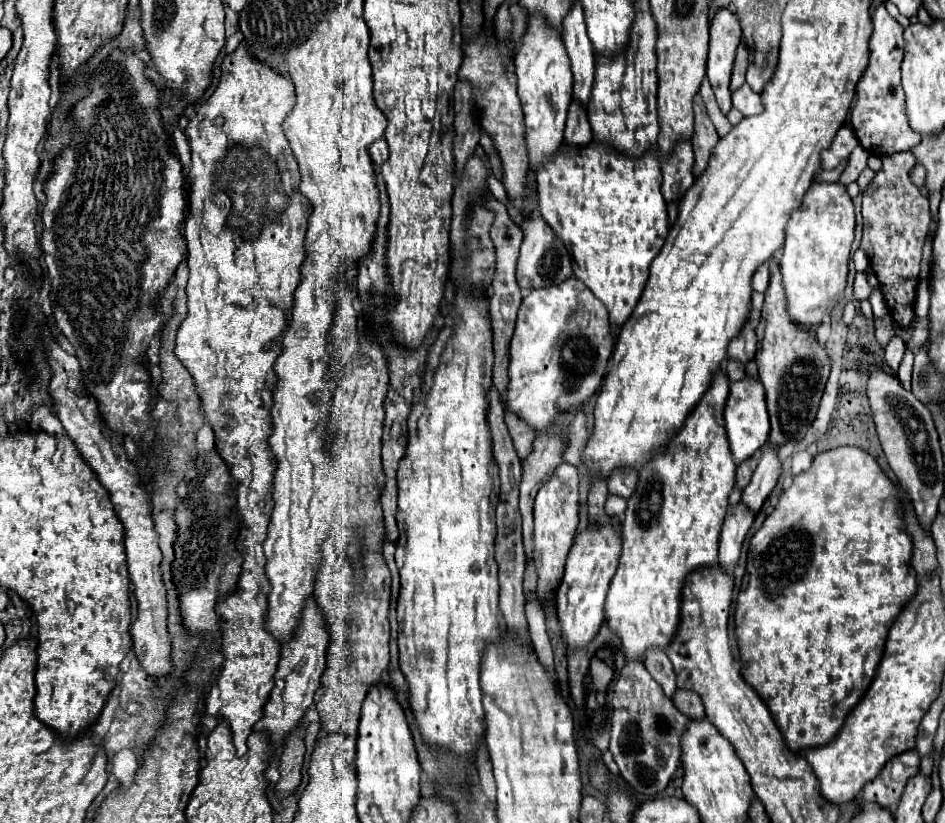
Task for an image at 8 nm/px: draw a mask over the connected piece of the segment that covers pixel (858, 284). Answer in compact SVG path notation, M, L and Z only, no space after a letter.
M856 273L856 279L854 279L854 299L864 301L870 295L872 295L872 285L868 283L866 273Z

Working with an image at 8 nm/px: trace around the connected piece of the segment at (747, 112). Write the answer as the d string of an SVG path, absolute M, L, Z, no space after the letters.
M746 83L736 89L732 93L732 105L744 115L744 117L750 117L750 115L758 115L764 111L764 105L762 105L762 99L760 99L760 93L752 91Z

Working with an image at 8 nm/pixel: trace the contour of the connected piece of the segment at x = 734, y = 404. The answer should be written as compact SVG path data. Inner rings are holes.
M744 377L742 381L736 381L730 385L730 395L728 395L726 409L724 409L724 423L726 423L730 453L732 453L736 465L750 459L768 441L770 421L768 421L768 413L766 413L764 387L760 385L760 381Z

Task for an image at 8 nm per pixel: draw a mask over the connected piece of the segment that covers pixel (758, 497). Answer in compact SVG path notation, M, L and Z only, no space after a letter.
M764 445L762 459L760 459L748 487L742 491L742 505L746 505L748 511L758 513L762 503L774 489L778 477L780 477L780 461L778 461L776 453L772 453L772 449L768 449L768 445Z

